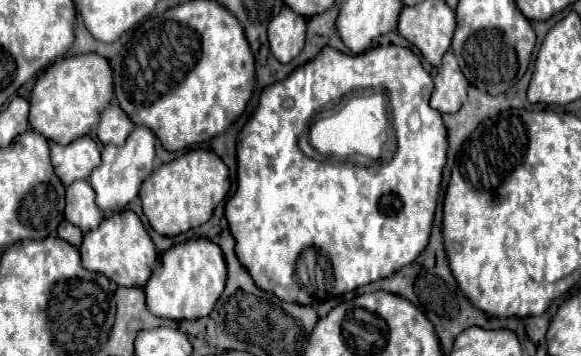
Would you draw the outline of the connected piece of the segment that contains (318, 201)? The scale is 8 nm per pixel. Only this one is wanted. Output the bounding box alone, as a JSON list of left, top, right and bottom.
[225,45,447,303]

